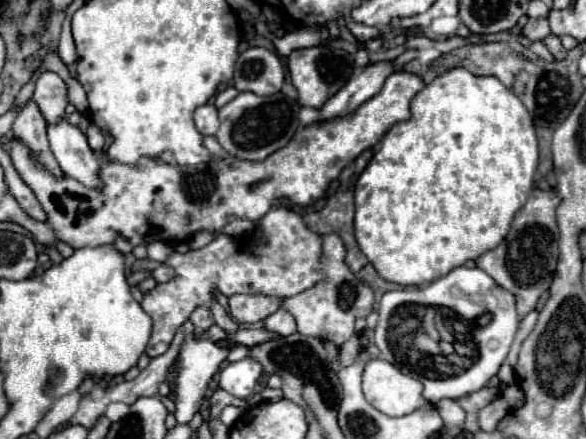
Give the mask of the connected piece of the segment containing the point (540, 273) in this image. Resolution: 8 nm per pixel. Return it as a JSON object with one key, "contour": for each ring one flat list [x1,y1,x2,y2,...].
{"contour":[[533,189,527,205,517,213,505,241,477,259,479,269,489,273,501,287,515,295,519,317,525,317,529,311,535,309,539,297,549,289,553,281,559,255,559,229,555,221,557,205,559,195,555,189]]}

